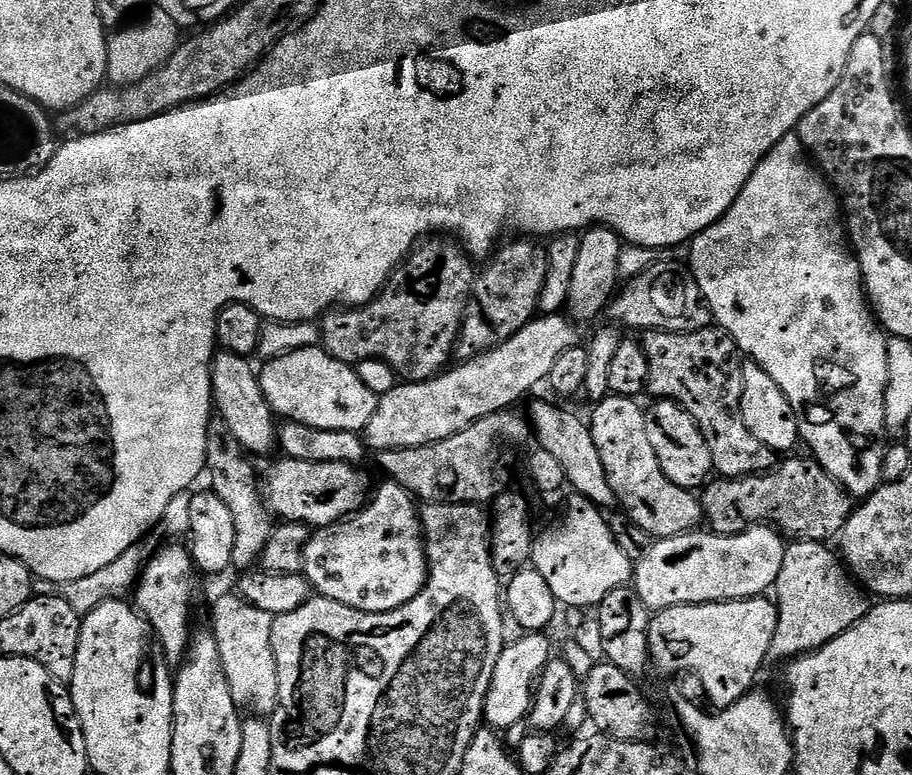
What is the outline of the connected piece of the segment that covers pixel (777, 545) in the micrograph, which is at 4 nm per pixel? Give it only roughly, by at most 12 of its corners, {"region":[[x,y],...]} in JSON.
{"region":[[771,526],[657,539],[635,561],[653,613],[764,596],[786,540]]}

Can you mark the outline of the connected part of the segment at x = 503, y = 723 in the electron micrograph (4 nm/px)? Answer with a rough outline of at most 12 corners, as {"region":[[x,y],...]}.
{"region":[[544,634],[504,645],[484,703],[493,729],[529,715],[553,655]]}

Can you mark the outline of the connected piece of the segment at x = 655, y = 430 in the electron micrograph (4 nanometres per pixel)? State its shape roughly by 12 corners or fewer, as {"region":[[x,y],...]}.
{"region":[[674,400],[647,405],[646,434],[674,486],[713,475],[698,422]]}

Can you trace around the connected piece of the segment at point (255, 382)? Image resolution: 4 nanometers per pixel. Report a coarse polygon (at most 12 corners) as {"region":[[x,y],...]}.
{"region":[[217,351],[212,403],[245,452],[277,447],[278,424],[247,356]]}

